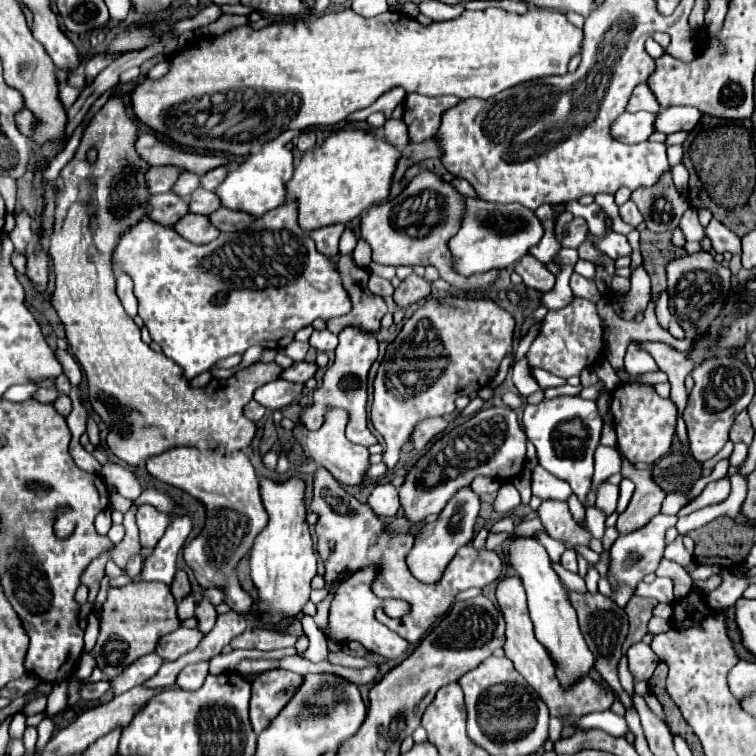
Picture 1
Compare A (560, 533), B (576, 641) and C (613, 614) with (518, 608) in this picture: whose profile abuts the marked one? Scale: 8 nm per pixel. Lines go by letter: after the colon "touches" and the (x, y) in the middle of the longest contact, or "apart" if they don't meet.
A: apart
B: touches (539, 640)
C: touches (609, 686)

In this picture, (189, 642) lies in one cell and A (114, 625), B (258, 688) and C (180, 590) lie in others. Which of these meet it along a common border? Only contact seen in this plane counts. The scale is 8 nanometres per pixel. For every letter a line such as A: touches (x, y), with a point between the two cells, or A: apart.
A: touches (164, 635)
B: apart
C: apart

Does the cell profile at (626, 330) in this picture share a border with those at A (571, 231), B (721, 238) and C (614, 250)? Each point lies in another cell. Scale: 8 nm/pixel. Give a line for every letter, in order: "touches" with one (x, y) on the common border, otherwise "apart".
A: apart
B: apart
C: apart

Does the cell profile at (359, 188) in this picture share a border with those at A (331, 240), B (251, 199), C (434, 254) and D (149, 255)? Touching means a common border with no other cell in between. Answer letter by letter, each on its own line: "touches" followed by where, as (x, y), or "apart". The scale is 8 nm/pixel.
A: touches (327, 225)
B: touches (288, 181)
C: touches (372, 205)
D: touches (296, 215)

